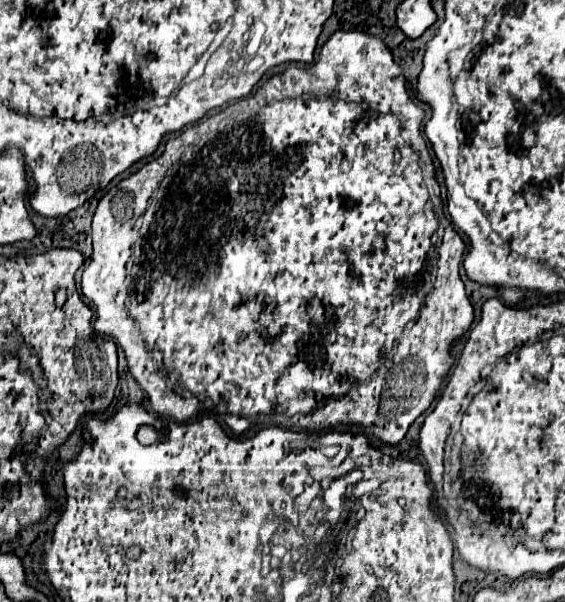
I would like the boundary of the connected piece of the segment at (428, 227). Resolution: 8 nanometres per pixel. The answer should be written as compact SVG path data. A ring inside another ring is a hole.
M338 30L323 45L320 60L314 66L308 66L306 70L294 68L286 72L284 78L290 82L290 98L270 102L270 94L276 92L260 90L250 98L230 104L208 120L188 126L178 138L168 140L160 158L142 166L136 174L122 180L100 198L92 220L94 252L88 268L82 272L80 290L96 308L96 332L102 336L112 336L122 346L130 374L148 392L152 410L166 420L186 422L200 414L220 416L226 408L224 414L230 416L230 430L236 434L254 430L254 424L258 422L270 422L284 428L304 428L308 432L346 424L366 428L382 442L396 444L404 438L410 424L430 406L434 396L440 392L442 382L452 366L452 358L448 356L450 346L464 336L474 320L472 304L458 274L464 256L464 242L452 228L452 224L444 218L442 206L432 206L430 202L420 168L420 162L422 166L434 166L428 148L424 146L424 150L420 150L420 156L412 148L412 142L424 142L420 138L424 108L408 94L406 78L400 66L392 60L388 46L380 38L364 32ZM288 148L294 148L294 152L300 154L298 166L286 166ZM434 210L440 214L440 222L444 228L438 248L434 248L432 240L438 228L438 218L434 216ZM212 216L226 218L226 224L214 224ZM432 264L432 272L426 274L424 305L418 314L418 286L422 284L424 270L428 270Z

